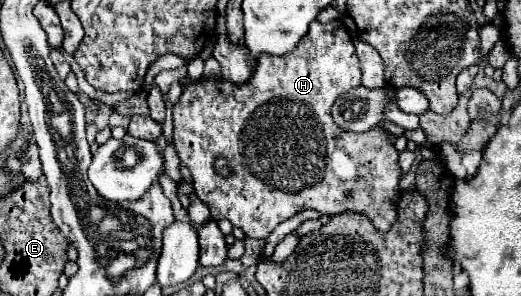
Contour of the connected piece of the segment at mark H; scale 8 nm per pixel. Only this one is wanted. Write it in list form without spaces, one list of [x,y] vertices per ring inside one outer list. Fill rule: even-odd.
[[[316,20],[290,54],[282,58],[262,54],[248,82],[236,86],[224,78],[200,78],[188,86],[174,104],[174,144],[182,164],[192,172],[196,196],[208,204],[212,218],[228,218],[236,228],[242,228],[248,238],[268,238],[280,222],[306,208],[326,216],[346,210],[364,212],[380,232],[390,230],[396,222],[398,180],[402,174],[396,148],[390,144],[382,126],[352,134],[336,126],[330,114],[334,100],[360,84],[360,62],[344,24],[340,20],[328,24]],[[216,156],[226,156],[234,168],[232,176],[222,178],[214,172],[212,164]]]

